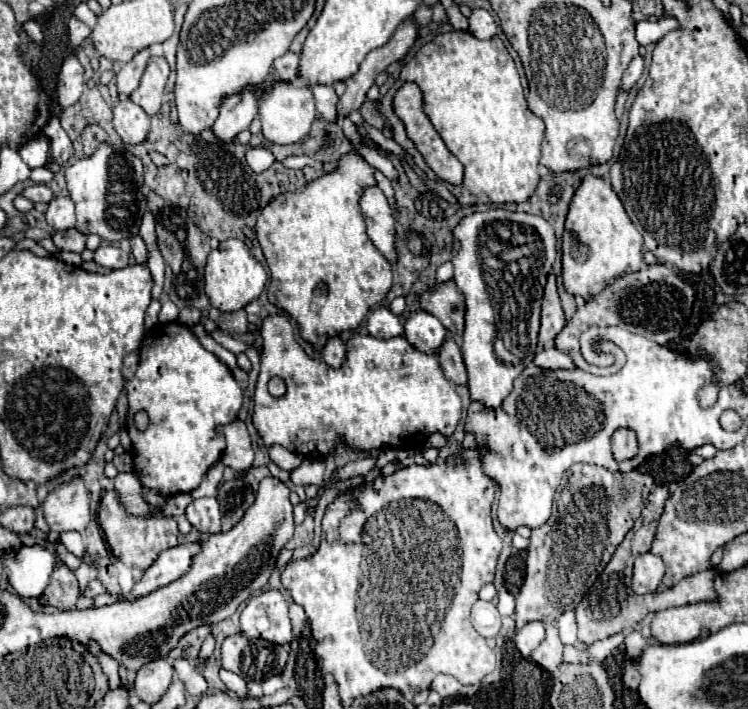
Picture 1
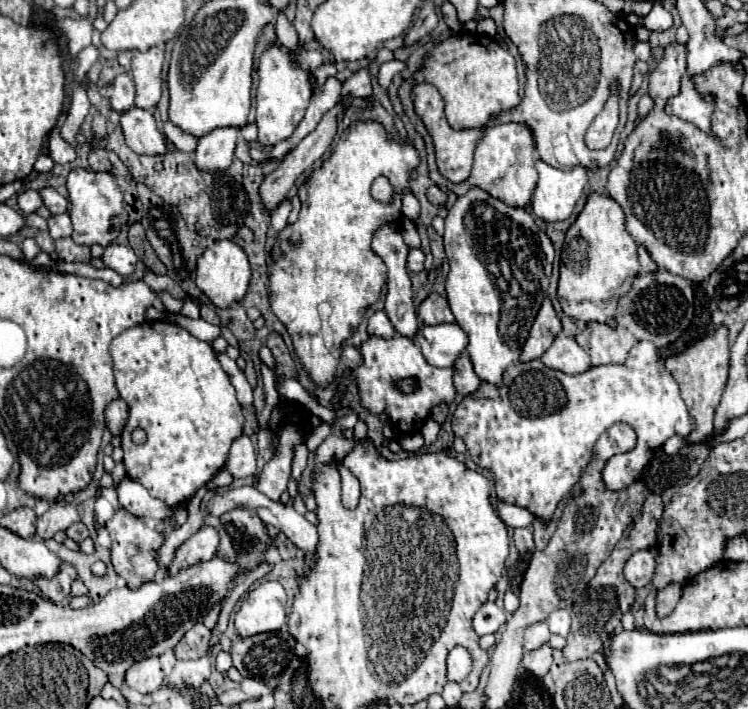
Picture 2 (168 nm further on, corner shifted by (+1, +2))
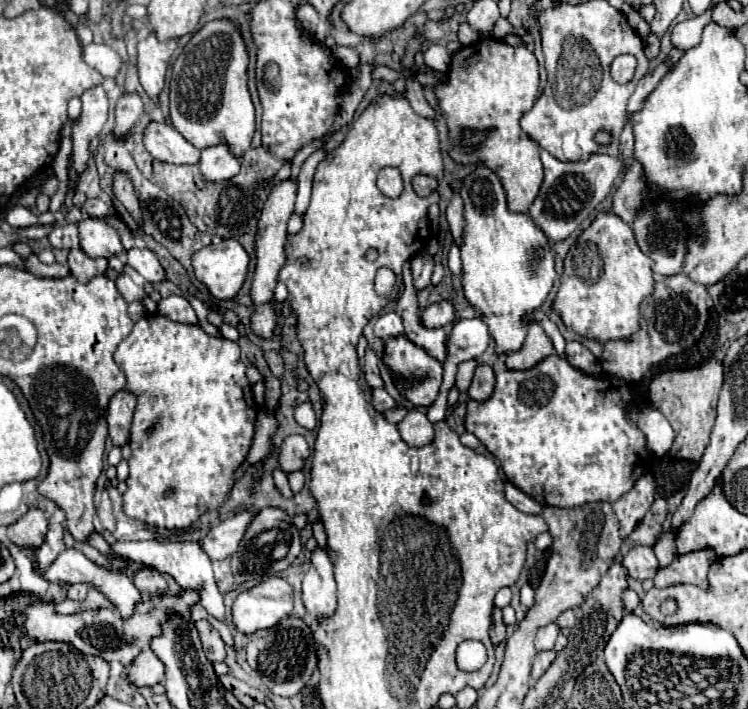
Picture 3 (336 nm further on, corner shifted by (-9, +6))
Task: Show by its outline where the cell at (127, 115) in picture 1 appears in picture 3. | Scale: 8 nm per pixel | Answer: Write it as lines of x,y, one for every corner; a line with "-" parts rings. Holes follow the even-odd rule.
149,123
143,135
145,149
159,161
165,163
187,163
195,165
201,151
191,145
173,125
169,123

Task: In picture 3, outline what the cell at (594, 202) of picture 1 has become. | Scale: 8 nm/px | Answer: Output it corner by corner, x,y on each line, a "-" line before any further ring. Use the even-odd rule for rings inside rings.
599,213
597,219
591,223
589,229
581,233
577,243
567,253
563,275
559,283
557,297
553,301
553,311
563,319
565,327
575,331
577,335
585,339
597,339
601,343
607,341
629,341
635,331
639,331
639,305
645,297
653,293
653,271
651,271
651,259
637,247
635,235
631,233
631,227
613,213

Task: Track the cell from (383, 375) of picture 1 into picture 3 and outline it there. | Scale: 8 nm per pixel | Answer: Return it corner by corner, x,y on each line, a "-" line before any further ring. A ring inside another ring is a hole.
405,335
393,337
385,343
383,363
391,369
391,377
393,377
395,385
399,387
401,397
405,397
407,401
411,401
417,407
429,407
437,399
439,387
443,381
443,365
439,361
435,361
433,357
429,357
425,349
419,349
415,343
411,343

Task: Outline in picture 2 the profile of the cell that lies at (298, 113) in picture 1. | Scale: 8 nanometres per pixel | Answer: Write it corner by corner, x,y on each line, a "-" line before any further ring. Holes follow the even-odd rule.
271,45
259,59
259,83
255,93
259,143
269,147
269,145
277,145
283,139
289,139
305,115
311,93
313,87
309,73
303,69
293,69
289,61
289,51

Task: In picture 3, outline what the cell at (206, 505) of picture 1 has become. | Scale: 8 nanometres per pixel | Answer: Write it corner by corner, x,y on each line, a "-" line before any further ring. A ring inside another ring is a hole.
315,549
311,555
311,567
305,573
301,599
305,611
313,621
331,617
337,609
337,589
333,579
333,565
325,549

